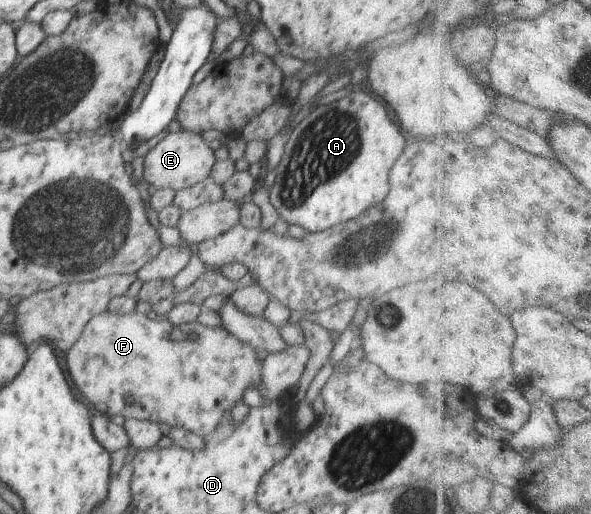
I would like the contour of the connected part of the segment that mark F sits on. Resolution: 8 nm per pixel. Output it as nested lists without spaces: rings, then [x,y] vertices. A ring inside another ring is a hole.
[[[111,312],[99,313],[99,316],[94,316],[83,329],[81,336],[73,343],[71,348],[68,348],[66,352],[65,364],[67,364],[67,370],[71,375],[71,380],[77,386],[77,390],[85,396],[85,400],[89,400],[97,410],[102,413],[111,416],[117,420],[124,419],[126,417],[131,417],[135,419],[148,420],[157,424],[167,424],[167,426],[179,427],[187,429],[191,433],[199,434],[199,436],[213,436],[215,440],[215,427],[219,422],[225,424],[225,422],[230,419],[232,408],[234,402],[239,402],[243,400],[243,394],[249,387],[259,388],[261,383],[261,371],[262,371],[262,361],[257,359],[256,352],[250,344],[245,344],[240,341],[237,337],[234,337],[231,333],[226,331],[223,326],[219,327],[206,327],[201,325],[197,320],[192,323],[184,323],[179,325],[179,332],[181,334],[173,334],[173,338],[181,338],[180,342],[175,342],[171,340],[171,332],[173,332],[173,326],[171,325],[171,330],[165,330],[161,326],[155,326],[155,332],[151,330],[151,318],[145,318],[141,314],[131,313],[128,315],[119,315]],[[126,396],[133,398],[133,404],[127,404],[124,402]]]

